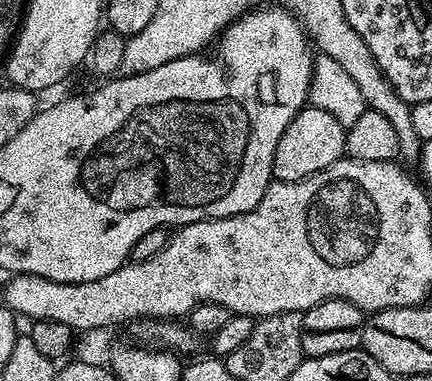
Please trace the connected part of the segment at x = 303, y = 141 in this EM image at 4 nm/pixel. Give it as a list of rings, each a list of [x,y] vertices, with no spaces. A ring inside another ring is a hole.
[[[312,105],[302,107],[301,112],[293,118],[291,125],[283,129],[283,137],[279,137],[279,145],[275,145],[273,158],[273,177],[278,183],[294,183],[303,181],[331,165],[335,165],[345,155],[346,127],[339,125],[327,109],[319,109]]]

